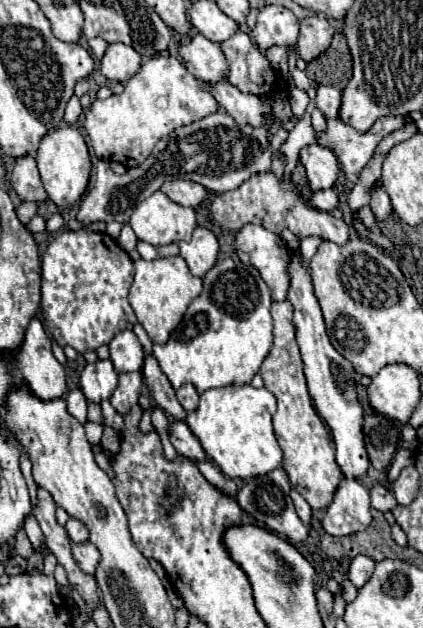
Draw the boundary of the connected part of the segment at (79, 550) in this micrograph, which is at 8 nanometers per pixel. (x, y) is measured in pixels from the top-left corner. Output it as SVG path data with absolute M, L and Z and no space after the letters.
M72 541L72 555L74 555L76 563L80 565L80 569L84 569L86 573L94 573L98 559L100 559L100 553L90 541L84 541L84 543Z

